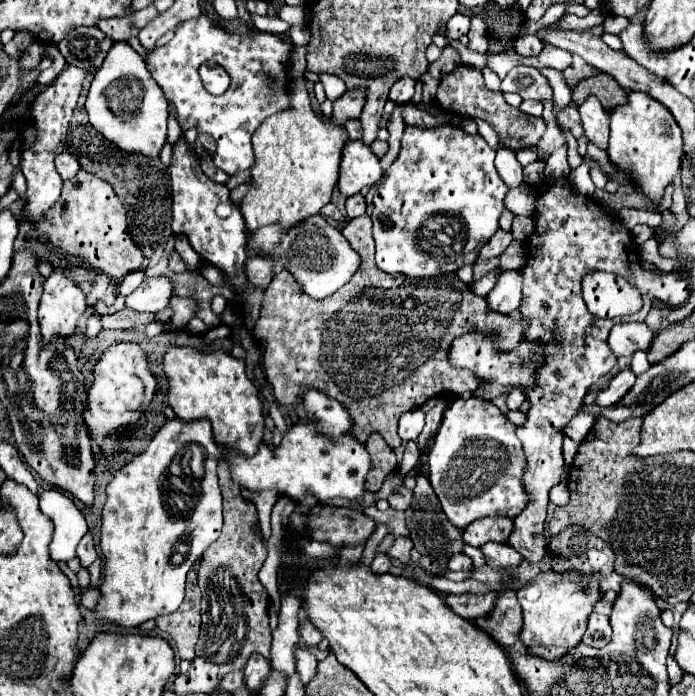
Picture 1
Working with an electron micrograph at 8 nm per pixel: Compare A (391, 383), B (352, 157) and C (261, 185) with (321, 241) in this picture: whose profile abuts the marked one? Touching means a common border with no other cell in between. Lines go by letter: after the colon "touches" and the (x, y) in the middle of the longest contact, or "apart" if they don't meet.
A: touches (341, 287)
B: apart
C: touches (281, 224)

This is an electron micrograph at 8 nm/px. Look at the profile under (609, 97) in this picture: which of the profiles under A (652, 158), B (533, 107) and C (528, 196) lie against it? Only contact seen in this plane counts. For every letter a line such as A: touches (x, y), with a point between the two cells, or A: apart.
A: touches (618, 104)
B: apart
C: apart

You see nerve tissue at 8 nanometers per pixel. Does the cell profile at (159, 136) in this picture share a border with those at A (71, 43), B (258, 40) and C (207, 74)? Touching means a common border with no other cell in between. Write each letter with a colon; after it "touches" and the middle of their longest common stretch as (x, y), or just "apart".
A: touches (104, 58)
B: touches (156, 81)
C: apart

